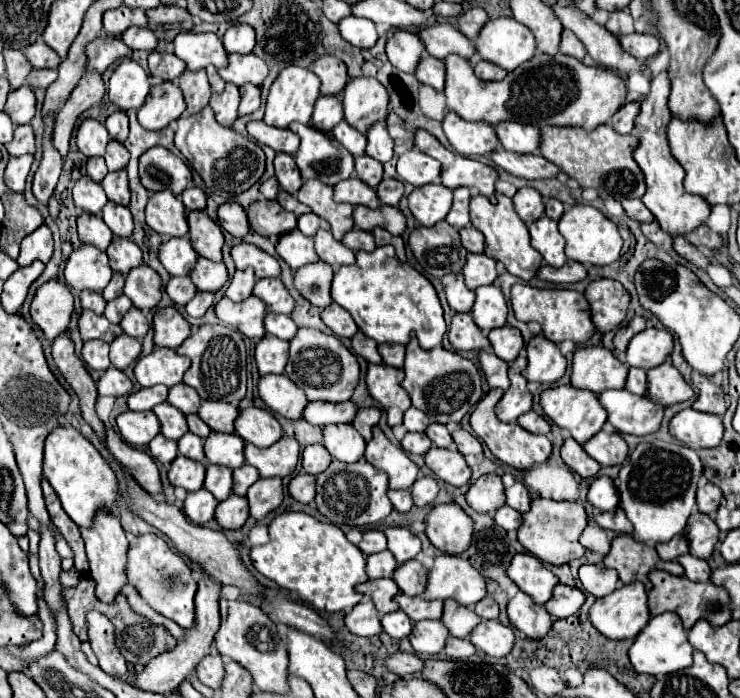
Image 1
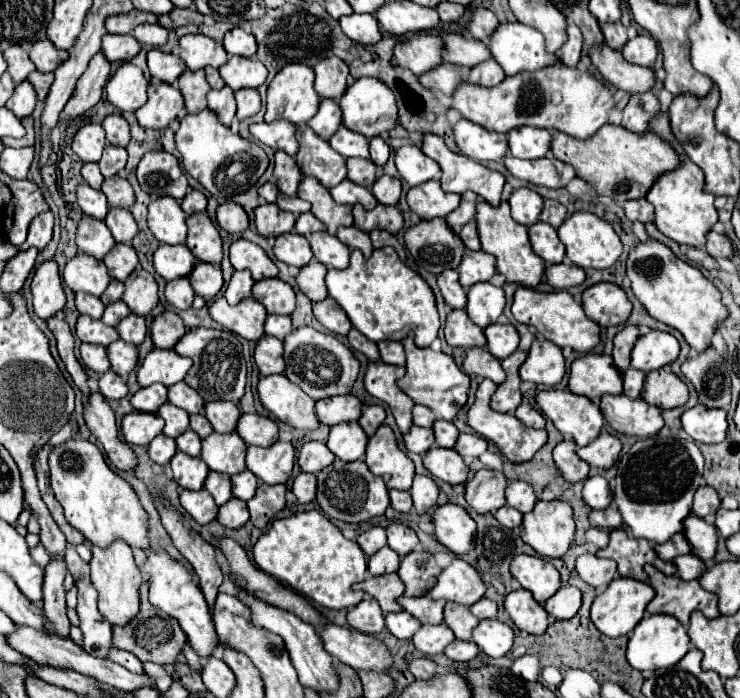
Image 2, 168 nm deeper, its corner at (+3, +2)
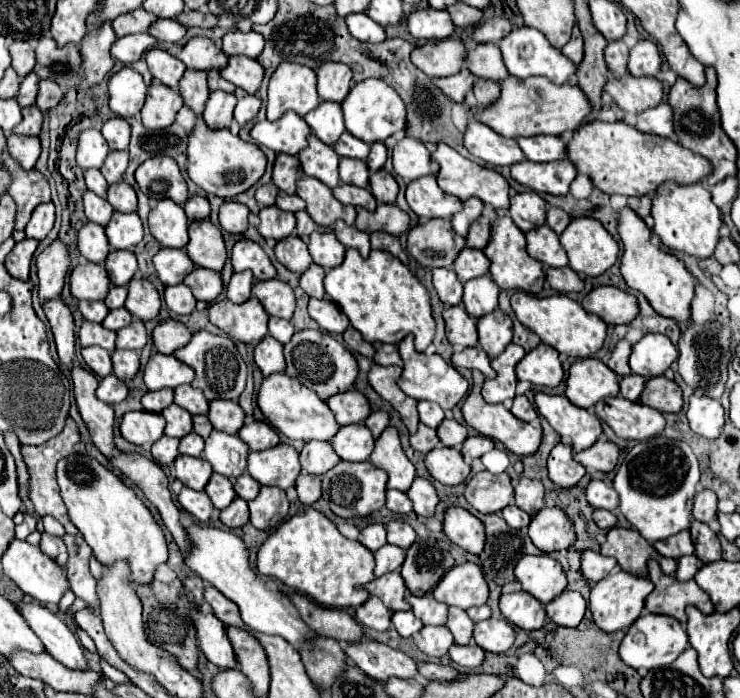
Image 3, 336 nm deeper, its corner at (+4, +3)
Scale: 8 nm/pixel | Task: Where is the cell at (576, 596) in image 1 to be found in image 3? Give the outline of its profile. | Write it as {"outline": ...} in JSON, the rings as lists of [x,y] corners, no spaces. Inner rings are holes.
{"outline":[[[564,591],[552,603],[546,605],[550,621],[560,627],[578,627],[586,611],[586,601],[578,591]]]}

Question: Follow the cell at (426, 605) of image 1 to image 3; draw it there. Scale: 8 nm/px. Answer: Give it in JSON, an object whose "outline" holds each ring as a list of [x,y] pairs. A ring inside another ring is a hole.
{"outline":[[[408,593],[408,603],[412,605],[414,615],[424,623],[424,625],[444,625],[448,617],[448,605],[440,603],[432,597],[432,593],[424,597],[416,597]]]}

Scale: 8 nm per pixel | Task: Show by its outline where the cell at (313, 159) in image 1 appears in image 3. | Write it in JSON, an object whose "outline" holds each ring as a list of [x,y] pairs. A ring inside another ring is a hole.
{"outline":[[[316,135],[308,137],[308,147],[302,149],[298,157],[306,175],[320,179],[330,189],[334,189],[340,183],[340,177],[338,177],[340,157],[330,145],[322,143]]]}

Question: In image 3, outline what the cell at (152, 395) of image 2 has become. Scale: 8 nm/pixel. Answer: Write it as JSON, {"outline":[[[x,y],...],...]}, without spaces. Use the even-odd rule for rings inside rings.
{"outline":[[[160,389],[160,391],[148,391],[142,397],[142,405],[146,411],[150,413],[160,413],[162,409],[166,409],[174,399],[174,391],[172,389]]]}

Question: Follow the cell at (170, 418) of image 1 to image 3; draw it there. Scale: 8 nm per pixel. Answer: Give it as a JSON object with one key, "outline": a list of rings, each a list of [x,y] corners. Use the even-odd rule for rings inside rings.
{"outline":[[[170,405],[162,411],[162,415],[166,417],[166,435],[168,437],[178,437],[182,439],[184,435],[188,435],[192,431],[192,415],[178,407],[178,405]]]}

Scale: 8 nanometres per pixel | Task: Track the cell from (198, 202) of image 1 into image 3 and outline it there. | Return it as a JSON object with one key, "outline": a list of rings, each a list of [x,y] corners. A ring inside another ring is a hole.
{"outline":[[[194,195],[186,201],[184,205],[184,211],[188,215],[190,221],[200,221],[200,219],[206,219],[210,217],[210,203],[206,197],[200,197],[200,195]]]}

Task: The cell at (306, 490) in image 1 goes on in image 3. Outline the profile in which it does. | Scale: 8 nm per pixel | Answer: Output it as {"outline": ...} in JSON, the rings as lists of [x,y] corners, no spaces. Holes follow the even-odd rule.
{"outline":[[[300,473],[300,477],[296,479],[296,491],[298,491],[298,499],[302,503],[316,503],[320,499],[320,495],[322,495],[320,477]]]}

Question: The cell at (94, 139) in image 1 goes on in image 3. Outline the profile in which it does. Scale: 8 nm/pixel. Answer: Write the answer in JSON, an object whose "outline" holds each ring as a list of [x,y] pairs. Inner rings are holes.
{"outline":[[[86,129],[80,133],[78,153],[76,153],[76,163],[80,169],[84,169],[84,171],[88,167],[100,169],[108,153],[110,153],[110,147],[108,147],[108,143],[104,143],[104,137],[100,131]]]}

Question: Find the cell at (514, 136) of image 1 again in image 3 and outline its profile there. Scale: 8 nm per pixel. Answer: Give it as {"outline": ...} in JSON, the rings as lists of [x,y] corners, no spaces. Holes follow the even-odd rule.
{"outline":[[[534,135],[534,137],[520,137],[520,149],[530,161],[558,161],[566,159],[566,145],[556,135]]]}

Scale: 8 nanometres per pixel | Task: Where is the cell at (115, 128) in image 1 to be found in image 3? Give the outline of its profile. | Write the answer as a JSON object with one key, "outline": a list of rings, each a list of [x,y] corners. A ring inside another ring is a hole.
{"outline":[[[114,117],[114,119],[106,121],[104,127],[102,127],[102,135],[104,135],[104,139],[108,141],[110,149],[128,149],[130,127],[128,127],[126,119]]]}

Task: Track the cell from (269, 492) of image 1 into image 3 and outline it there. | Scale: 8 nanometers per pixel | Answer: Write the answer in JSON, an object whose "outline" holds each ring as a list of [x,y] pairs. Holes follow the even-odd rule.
{"outline":[[[262,487],[260,495],[250,503],[250,523],[256,529],[272,531],[276,529],[284,517],[288,515],[288,499],[286,493],[278,487]]]}

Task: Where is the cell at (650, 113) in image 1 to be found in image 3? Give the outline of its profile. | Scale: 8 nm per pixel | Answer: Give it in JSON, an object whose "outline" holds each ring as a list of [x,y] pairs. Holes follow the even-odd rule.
{"outline":[[[674,181],[662,183],[652,199],[652,217],[654,217],[652,231],[668,249],[676,249],[698,259],[714,255],[716,243],[720,241],[722,217],[720,209],[712,203],[710,191],[702,183],[694,185],[678,185]]]}

